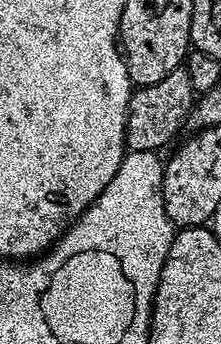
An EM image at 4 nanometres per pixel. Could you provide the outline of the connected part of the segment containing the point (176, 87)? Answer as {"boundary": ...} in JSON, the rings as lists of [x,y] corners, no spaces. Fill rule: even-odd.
{"boundary":[[[184,68],[163,76],[159,84],[143,86],[133,91],[129,100],[127,124],[125,125],[125,145],[129,150],[164,151],[164,146],[180,132],[189,121],[189,114],[195,105],[195,95],[191,88],[191,76]]]}

